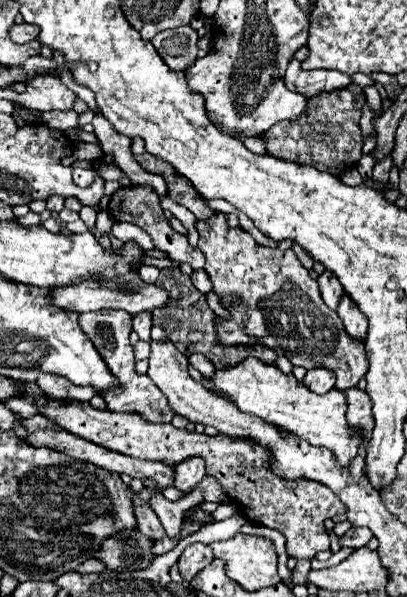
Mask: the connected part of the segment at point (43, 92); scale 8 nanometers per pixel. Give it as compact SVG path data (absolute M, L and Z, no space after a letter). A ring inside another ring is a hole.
M37 75L33 83L27 83L25 93L17 95L17 101L33 111L69 111L73 109L73 103L77 101L77 95L67 89L59 77L51 75Z

